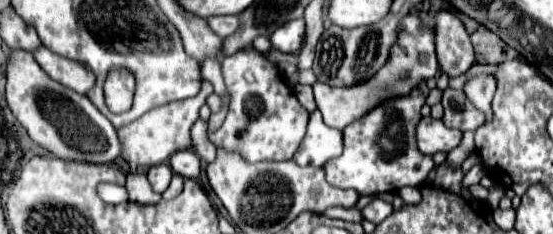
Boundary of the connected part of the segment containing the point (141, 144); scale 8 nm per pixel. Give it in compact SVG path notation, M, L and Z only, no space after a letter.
M203 80L201 92L197 96L185 98L185 100L179 100L179 102L171 102L171 104L165 104L165 106L159 106L153 112L146 113L134 122L131 122L129 126L121 126L117 130L117 136L119 136L119 142L121 142L121 158L133 170L137 170L137 168L149 168L153 164L163 164L173 152L189 148L191 126L199 118L199 110L205 104L205 100L207 100L207 96L211 92L213 92L211 82Z

